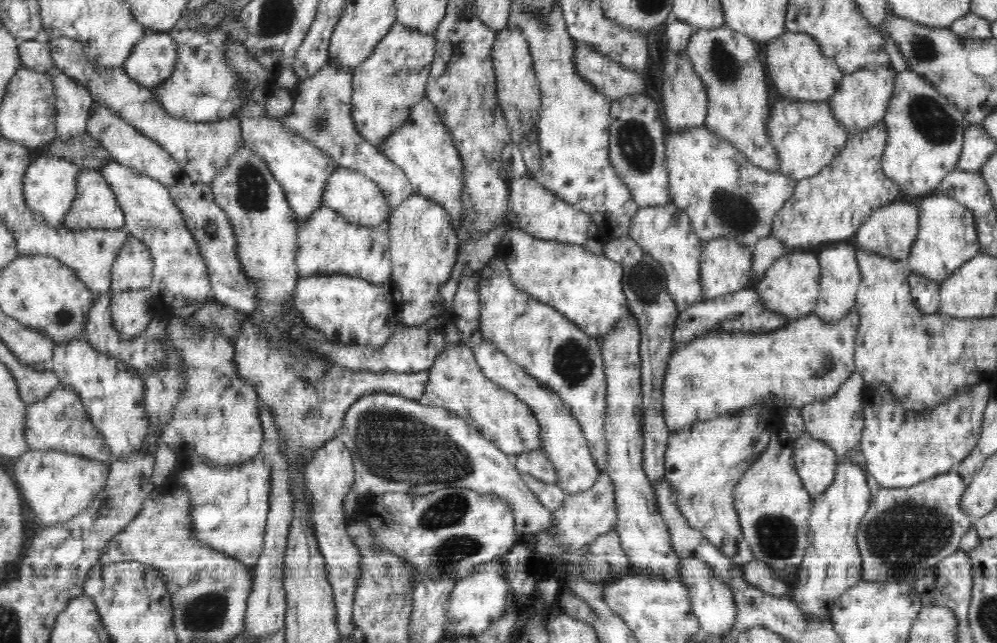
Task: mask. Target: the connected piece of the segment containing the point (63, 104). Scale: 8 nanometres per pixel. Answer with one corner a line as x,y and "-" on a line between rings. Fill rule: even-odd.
56,66
47,75
54,85
57,136
64,140
79,138
86,133
90,118
93,105
90,91

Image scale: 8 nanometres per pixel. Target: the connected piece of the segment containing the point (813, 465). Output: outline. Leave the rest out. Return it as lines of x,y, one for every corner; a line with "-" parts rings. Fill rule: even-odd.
803,433
795,439
794,466
804,489
811,497
822,495
834,482
836,464
840,461
824,441

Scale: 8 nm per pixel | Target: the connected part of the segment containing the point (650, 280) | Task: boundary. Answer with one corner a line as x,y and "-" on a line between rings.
629,236
606,243
601,254
610,261
622,265
622,290
639,324
643,395
643,467
650,484
656,486
655,484
665,476
665,452
668,437
672,434
665,424
662,403
666,370
674,349
672,335
680,312
668,292
664,267

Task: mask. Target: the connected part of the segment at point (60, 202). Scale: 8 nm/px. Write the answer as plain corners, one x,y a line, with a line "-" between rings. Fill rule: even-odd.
48,154
36,158
28,166
22,180
26,205
38,213
46,225
52,227
60,225
74,202
73,198
76,198
76,178
81,171
82,168
64,158
60,159

